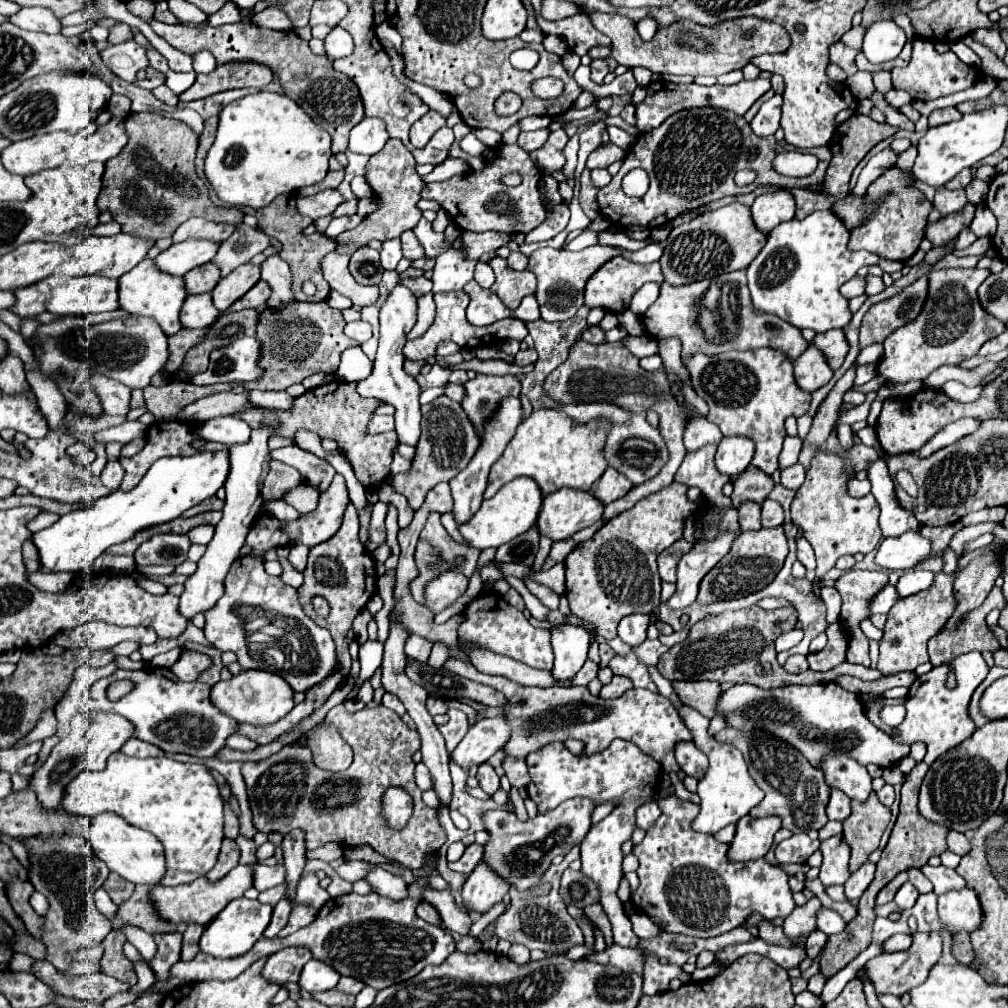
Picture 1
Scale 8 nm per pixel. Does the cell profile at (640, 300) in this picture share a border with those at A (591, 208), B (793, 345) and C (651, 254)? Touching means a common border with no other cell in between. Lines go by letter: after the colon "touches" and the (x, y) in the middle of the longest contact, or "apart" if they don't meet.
A: apart
B: touches (653, 302)
C: apart

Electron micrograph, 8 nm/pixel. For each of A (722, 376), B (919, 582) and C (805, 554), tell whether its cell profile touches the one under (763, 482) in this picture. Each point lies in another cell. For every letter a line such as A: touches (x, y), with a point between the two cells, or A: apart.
A: touches (760, 469)
B: apart
C: apart

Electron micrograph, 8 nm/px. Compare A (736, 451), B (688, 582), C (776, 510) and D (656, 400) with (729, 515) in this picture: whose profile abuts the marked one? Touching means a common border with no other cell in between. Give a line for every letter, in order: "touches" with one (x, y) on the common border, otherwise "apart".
A: touches (715, 464)
B: touches (719, 533)
C: apart
D: touches (679, 465)

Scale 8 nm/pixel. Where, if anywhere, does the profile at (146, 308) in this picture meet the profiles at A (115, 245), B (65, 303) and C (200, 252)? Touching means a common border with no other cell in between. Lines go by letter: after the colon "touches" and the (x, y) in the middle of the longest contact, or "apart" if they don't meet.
A: touches (131, 268)
B: touches (118, 293)
C: touches (164, 271)

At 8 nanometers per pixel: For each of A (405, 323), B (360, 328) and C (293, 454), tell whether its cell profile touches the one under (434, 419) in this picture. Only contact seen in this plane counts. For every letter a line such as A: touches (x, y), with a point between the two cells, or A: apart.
A: touches (420, 425)
B: apart
C: apart

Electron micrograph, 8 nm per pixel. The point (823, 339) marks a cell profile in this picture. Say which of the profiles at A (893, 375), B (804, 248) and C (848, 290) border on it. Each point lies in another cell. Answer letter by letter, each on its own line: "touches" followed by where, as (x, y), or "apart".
A: apart
B: touches (829, 329)
C: apart

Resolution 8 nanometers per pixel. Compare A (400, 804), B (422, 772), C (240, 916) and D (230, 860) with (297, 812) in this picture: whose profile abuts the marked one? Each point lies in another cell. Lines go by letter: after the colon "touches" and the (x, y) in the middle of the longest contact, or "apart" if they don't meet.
A: touches (382, 801)
B: touches (415, 780)
C: apart
D: apart

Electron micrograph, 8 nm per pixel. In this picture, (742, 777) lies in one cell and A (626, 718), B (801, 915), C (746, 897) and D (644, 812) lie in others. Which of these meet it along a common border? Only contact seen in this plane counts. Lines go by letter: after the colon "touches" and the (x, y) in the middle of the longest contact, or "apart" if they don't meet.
A: touches (684, 723)
B: apart
C: touches (695, 828)
D: apart

